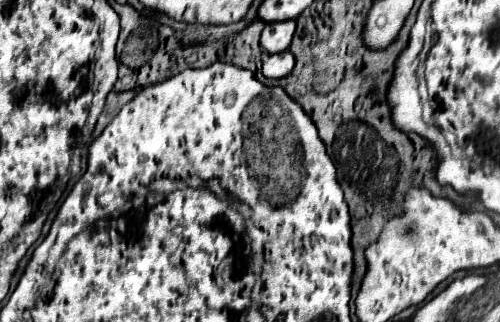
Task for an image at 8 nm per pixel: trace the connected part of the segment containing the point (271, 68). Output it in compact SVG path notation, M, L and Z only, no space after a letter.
M284 50L284 52L280 52L280 54L272 54L272 56L268 56L268 58L264 60L262 74L264 74L266 78L278 80L278 78L288 76L288 74L292 72L292 68L294 68L294 56L292 56L290 50Z

